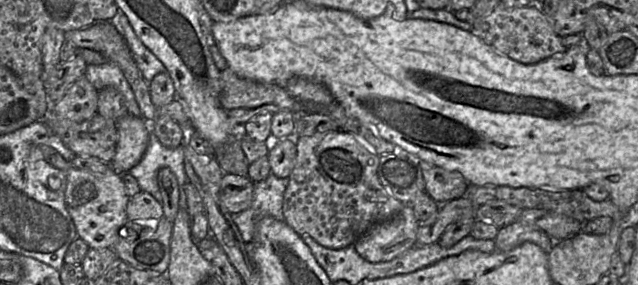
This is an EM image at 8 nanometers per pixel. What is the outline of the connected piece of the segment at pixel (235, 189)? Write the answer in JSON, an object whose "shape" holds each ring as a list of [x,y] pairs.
{"shape":[[[225,173],[219,190],[222,213],[236,215],[248,209],[253,201],[254,183],[247,176]]]}

